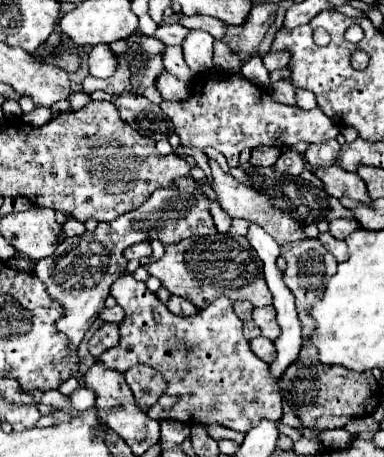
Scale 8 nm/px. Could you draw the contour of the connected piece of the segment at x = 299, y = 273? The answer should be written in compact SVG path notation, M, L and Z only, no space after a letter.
M300 239L300 241L292 241L292 243L284 243L280 247L280 255L286 259L284 283L296 297L302 331L304 331L304 337L308 337L308 333L312 333L312 317L308 317L308 309L316 301L320 301L320 297L326 289L328 277L332 277L332 273L336 273L336 259L322 247L322 243L318 239Z

